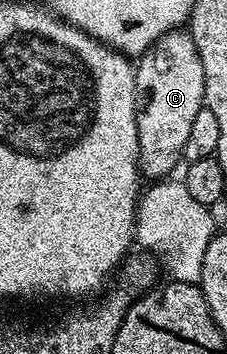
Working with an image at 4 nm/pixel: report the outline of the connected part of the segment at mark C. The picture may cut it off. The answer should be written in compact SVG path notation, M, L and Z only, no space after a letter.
M189 32L165 33L151 49L146 50L141 57L137 58L134 82L139 94L144 95L144 104L138 111L138 163L141 176L150 177L149 179L169 178L173 174L170 172L177 167L178 161L183 160L184 143L192 131L192 122L204 108L204 67L201 66L196 43L193 42Z

